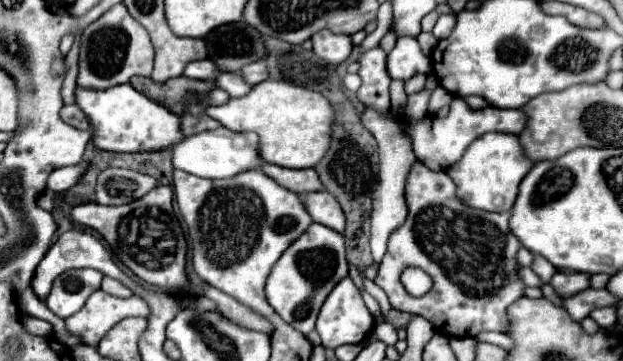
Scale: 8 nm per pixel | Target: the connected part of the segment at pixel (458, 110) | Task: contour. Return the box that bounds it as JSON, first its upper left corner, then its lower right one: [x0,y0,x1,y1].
[404,97,526,171]

